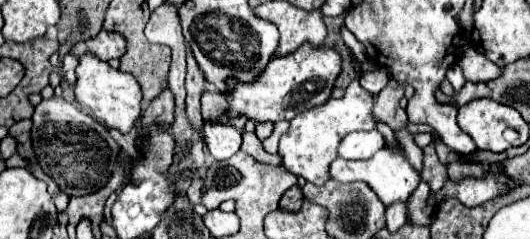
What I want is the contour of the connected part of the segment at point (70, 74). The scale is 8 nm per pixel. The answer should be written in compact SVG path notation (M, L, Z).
M66 54L62 60L60 74L64 80L68 80L68 84L76 82L76 64L78 64L78 56L74 56L74 54Z

